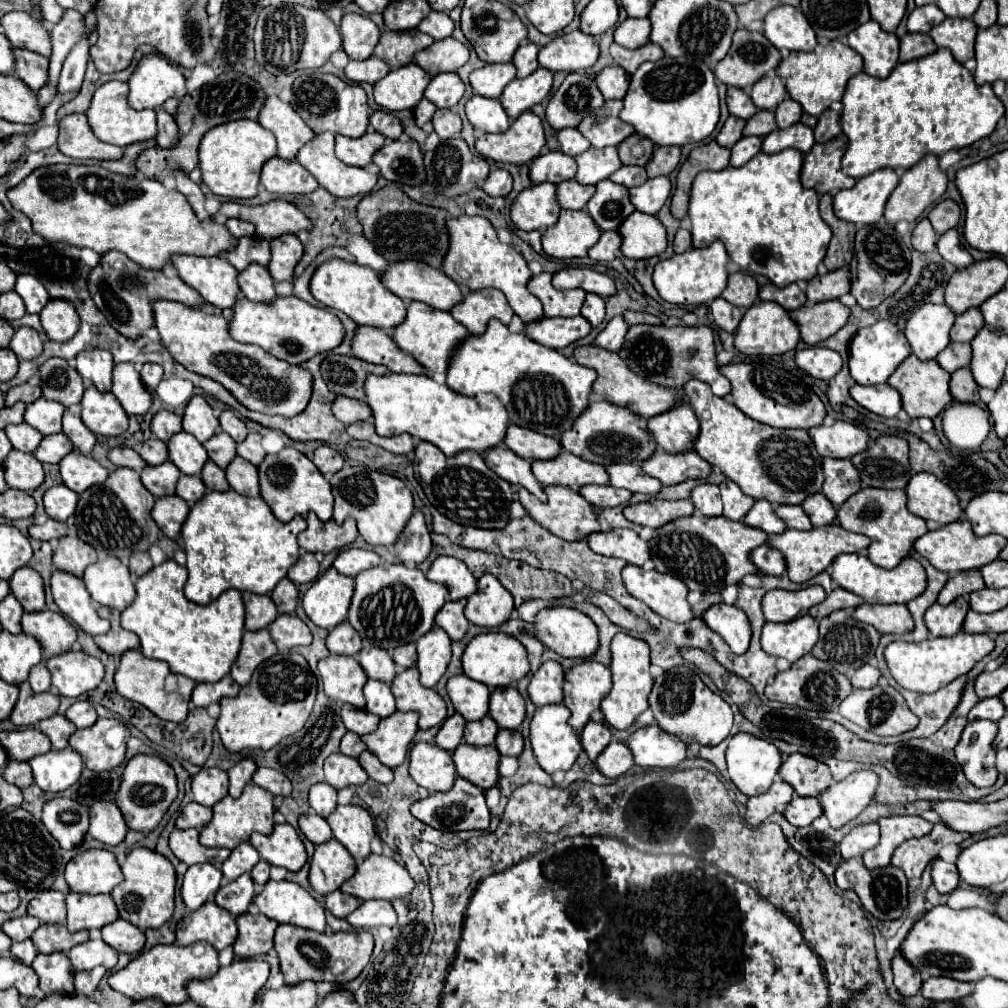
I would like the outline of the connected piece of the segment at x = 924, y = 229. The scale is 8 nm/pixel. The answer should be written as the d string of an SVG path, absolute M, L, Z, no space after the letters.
M922 219L912 231L912 247L916 251L934 251L936 239L938 239L938 235L936 235L934 227L928 223L928 219Z

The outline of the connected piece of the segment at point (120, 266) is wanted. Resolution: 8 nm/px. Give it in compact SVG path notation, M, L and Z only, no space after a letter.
M108 251L100 257L100 263L88 275L88 291L92 295L94 305L104 313L108 323L122 335L136 339L142 335L142 329L154 325L150 301L154 299L170 299L180 301L184 305L196 307L202 303L200 295L188 287L180 277L164 277L160 271L144 269L130 261L120 251Z

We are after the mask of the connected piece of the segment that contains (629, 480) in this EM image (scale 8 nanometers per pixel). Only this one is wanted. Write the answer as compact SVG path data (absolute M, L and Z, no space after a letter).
M616 463L616 465L608 465L606 471L612 487L622 487L622 489L628 489L630 493L654 495L662 487L662 483L646 475L638 463Z

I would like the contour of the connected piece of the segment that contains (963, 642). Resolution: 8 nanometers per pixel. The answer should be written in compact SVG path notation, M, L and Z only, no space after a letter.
M960 631L952 637L928 637L920 643L894 641L886 647L884 659L898 685L918 693L934 693L948 685L960 675L966 675L984 655L994 649L994 639L990 635L976 635Z

